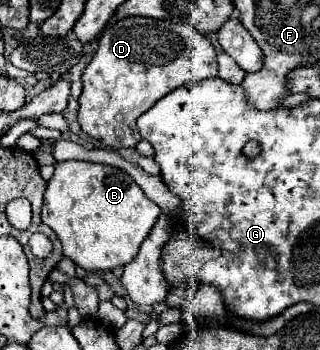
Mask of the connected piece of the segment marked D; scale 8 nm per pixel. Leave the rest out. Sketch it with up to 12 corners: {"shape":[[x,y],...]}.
{"shape":[[152,17],[108,25],[78,123],[112,149],[180,85],[218,77],[210,39]]}

